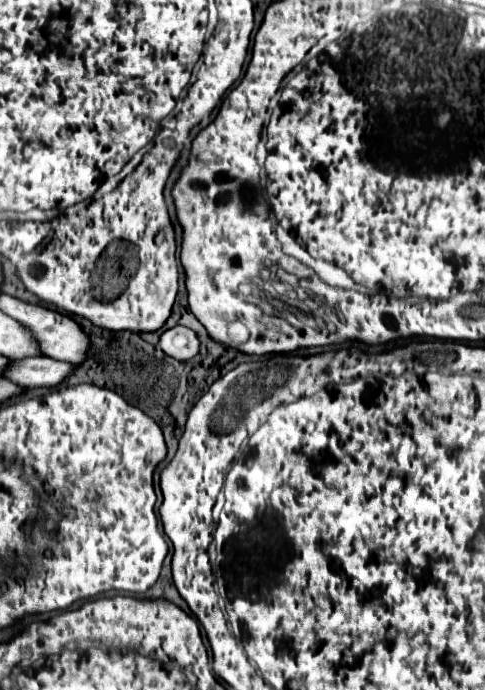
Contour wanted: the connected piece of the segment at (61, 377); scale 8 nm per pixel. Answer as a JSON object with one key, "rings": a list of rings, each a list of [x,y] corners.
{"rings":[[[27,357],[13,361],[3,373],[21,387],[57,387],[75,373],[77,365],[55,361],[51,357]]]}

